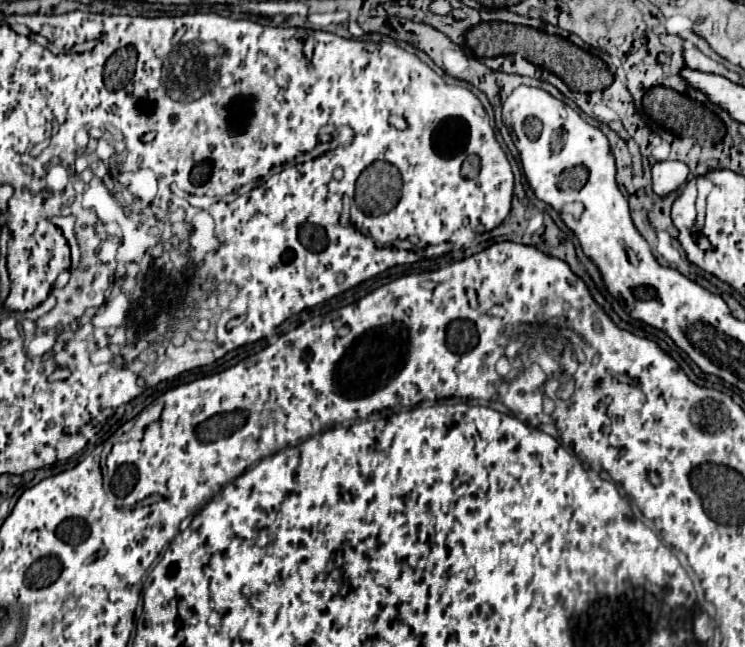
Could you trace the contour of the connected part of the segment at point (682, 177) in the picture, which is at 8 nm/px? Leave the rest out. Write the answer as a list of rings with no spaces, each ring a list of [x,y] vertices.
[[[661,161],[653,165],[653,191],[667,197],[687,183],[689,167],[683,161]]]

